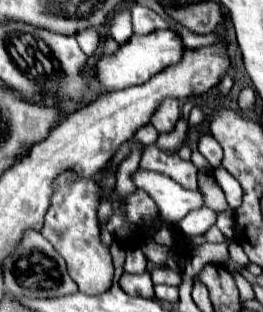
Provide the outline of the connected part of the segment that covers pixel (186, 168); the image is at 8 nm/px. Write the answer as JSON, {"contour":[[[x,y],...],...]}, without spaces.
{"contour":[[[157,146],[143,148],[143,158],[141,158],[139,168],[167,174],[169,178],[173,178],[175,182],[179,182],[181,186],[189,190],[197,188],[197,168],[193,166],[193,162],[181,160],[177,154],[163,152]]]}

